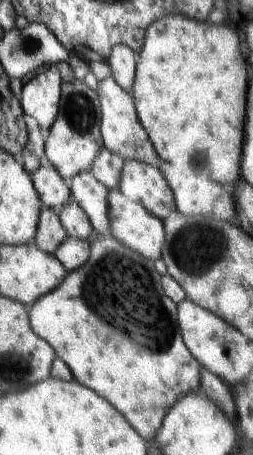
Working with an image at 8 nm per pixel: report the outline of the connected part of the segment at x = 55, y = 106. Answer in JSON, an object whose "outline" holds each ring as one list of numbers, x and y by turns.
{"outline":[[56,67,43,68,23,82,18,106,25,116,36,120,43,133,50,130,58,116,62,85]]}

